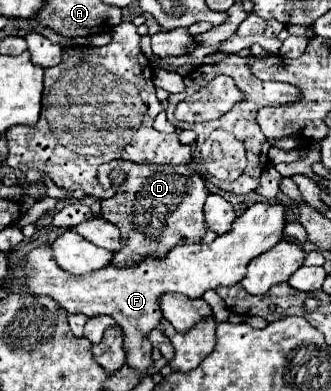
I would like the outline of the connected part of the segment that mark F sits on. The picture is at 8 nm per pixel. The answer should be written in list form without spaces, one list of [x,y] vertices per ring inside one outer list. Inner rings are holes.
[[[256,203],[248,207],[232,225],[232,233],[216,237],[210,245],[206,243],[190,243],[178,245],[168,251],[162,259],[146,257],[138,265],[132,267],[114,267],[108,265],[104,269],[86,273],[86,275],[70,275],[56,265],[52,249],[48,245],[36,247],[28,253],[28,261],[24,261],[26,285],[32,295],[48,295],[68,313],[84,313],[86,317],[110,315],[124,333],[124,351],[126,363],[132,365],[146,375],[146,369],[152,365],[152,343],[148,341],[148,333],[160,323],[160,305],[158,299],[162,293],[182,293],[186,297],[198,299],[206,291],[216,289],[220,285],[232,287],[246,275],[248,263],[272,249],[284,235],[284,207],[280,203]]]

